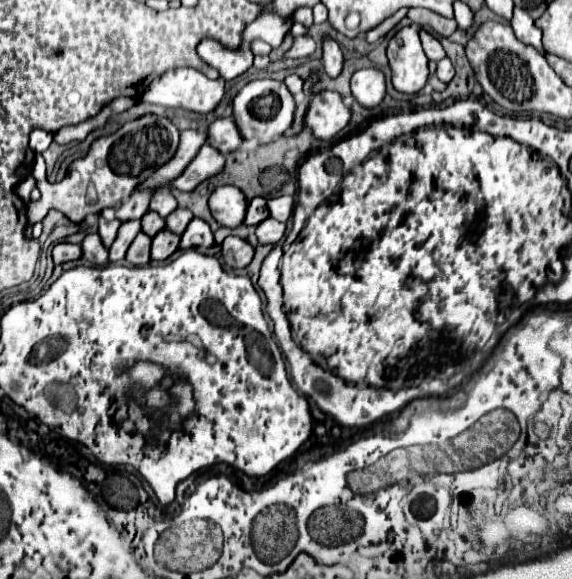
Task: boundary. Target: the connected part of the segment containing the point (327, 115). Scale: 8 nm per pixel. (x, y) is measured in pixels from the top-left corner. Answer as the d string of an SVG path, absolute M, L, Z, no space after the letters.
M321 91L313 95L305 125L313 129L317 139L333 139L351 119L351 109L335 91Z

